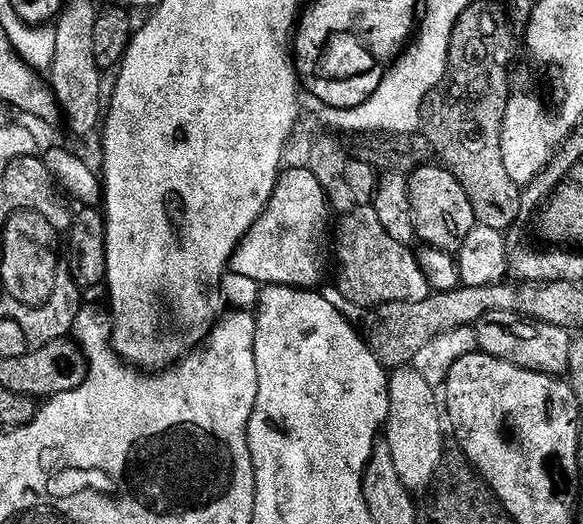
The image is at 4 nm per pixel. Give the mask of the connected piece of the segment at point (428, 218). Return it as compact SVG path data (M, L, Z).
M443 165L420 167L408 176L408 200L416 226L416 239L421 244L449 253L459 252L460 247L478 226L476 214L466 197L466 189Z

